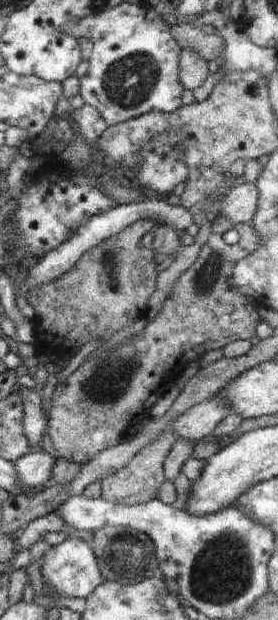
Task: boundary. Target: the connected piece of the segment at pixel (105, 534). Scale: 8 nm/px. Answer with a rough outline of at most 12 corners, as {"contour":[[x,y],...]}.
{"contour":[[105,525],[91,538],[102,578],[137,584],[160,574],[153,540]]}

